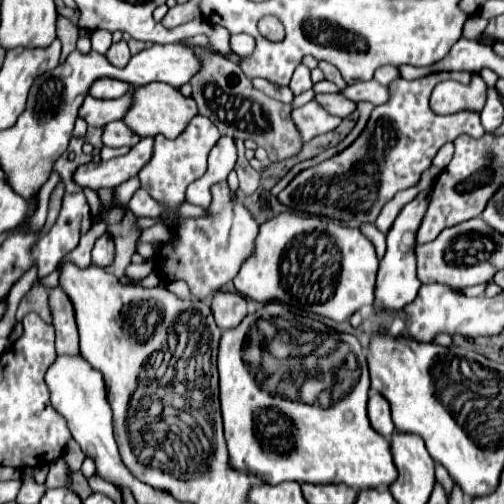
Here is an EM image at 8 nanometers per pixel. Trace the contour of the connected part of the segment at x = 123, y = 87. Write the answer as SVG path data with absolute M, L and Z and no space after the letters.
M102 78L92 85L90 95L98 99L118 99L126 94L130 87L130 84L117 79Z

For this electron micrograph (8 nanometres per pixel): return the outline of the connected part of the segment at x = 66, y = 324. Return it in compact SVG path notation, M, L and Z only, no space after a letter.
M54 287L50 291L50 307L52 307L52 315L54 315L52 323L56 329L58 355L80 355L80 339L78 339L74 305L60 287Z

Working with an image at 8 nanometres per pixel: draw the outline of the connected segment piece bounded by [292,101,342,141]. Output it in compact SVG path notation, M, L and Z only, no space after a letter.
M310 101L310 103L292 111L292 121L294 121L302 141L310 141L316 135L322 135L322 133L336 129L342 119L328 115L318 103Z

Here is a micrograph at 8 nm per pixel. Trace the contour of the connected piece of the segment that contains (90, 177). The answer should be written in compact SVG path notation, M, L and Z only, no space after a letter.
M142 137L128 155L116 157L112 161L100 161L100 163L86 163L80 165L72 179L76 185L80 185L82 189L92 189L92 191L100 191L100 189L112 189L124 181L128 181L130 177L136 177L140 167L144 167L144 163L150 159L152 155L152 143L154 137Z

